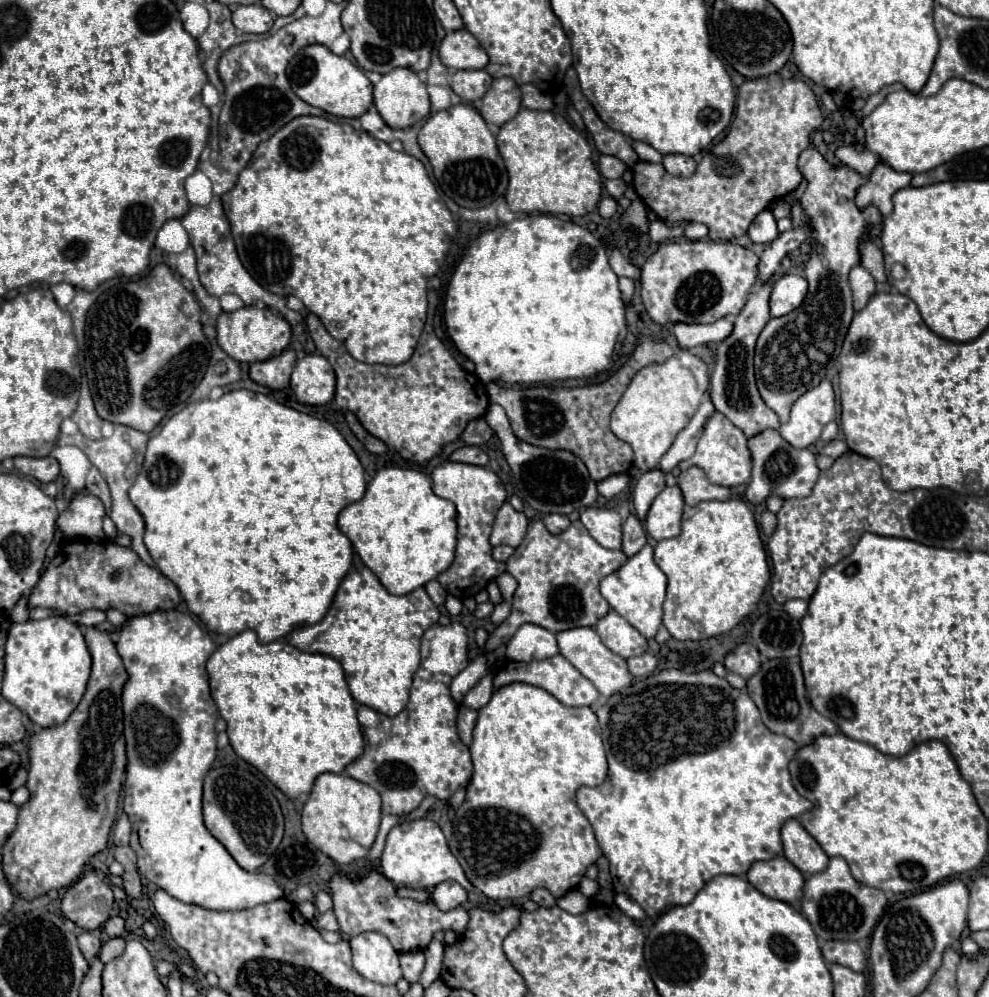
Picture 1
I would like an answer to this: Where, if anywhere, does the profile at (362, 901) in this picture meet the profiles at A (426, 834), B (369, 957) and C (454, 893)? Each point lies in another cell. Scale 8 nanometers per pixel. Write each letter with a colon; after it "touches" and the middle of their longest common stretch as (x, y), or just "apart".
A: touches (386, 878)
B: touches (382, 934)
C: touches (440, 909)

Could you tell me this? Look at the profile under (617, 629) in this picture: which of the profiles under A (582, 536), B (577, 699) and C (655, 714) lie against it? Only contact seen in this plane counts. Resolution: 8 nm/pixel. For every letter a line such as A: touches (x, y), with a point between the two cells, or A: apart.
A: touches (601, 618)
B: apart
C: apart

